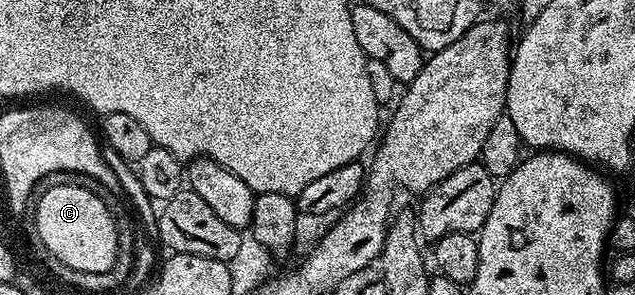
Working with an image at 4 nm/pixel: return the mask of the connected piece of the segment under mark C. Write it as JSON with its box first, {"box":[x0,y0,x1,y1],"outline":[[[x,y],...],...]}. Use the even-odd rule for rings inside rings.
{"box":[36,186,117,274],"outline":[[[76,186],[54,187],[39,201],[36,223],[36,239],[41,239],[42,246],[46,248],[45,252],[57,258],[59,262],[74,268],[75,271],[91,274],[111,270],[117,254],[116,222],[108,212],[107,206],[90,191]]]}

